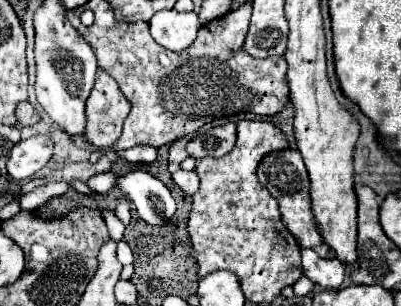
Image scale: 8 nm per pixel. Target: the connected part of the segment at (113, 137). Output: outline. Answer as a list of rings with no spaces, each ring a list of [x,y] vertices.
[[[99,69],[87,99],[85,139],[95,147],[111,147],[119,139],[129,111],[131,105],[119,91],[115,79]]]

